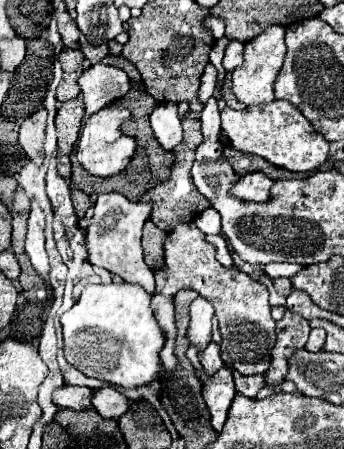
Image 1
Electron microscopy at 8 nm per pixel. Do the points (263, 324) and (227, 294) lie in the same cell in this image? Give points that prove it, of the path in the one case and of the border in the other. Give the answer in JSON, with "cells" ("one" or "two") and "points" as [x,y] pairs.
{"cells":"one","points":[[253,315]]}

